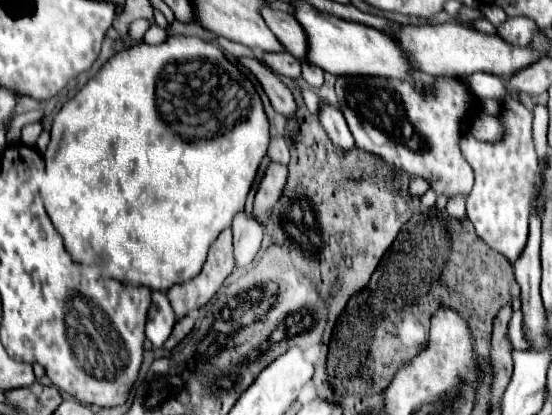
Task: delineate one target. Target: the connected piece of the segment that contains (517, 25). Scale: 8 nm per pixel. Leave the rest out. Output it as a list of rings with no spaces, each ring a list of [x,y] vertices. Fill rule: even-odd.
[[[508,18],[508,22],[504,22],[498,28],[498,34],[506,42],[512,42],[514,46],[528,46],[534,30],[536,30],[536,24],[530,18]]]

